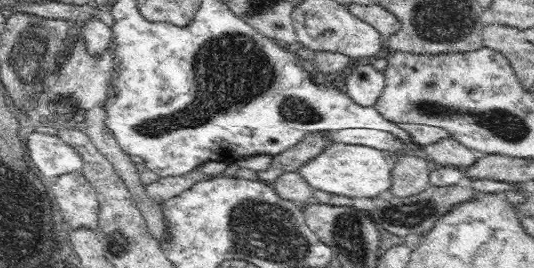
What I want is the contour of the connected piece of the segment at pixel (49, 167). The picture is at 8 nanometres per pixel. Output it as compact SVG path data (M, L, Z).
M31 134L28 144L31 160L47 178L83 170L83 157L57 134Z

